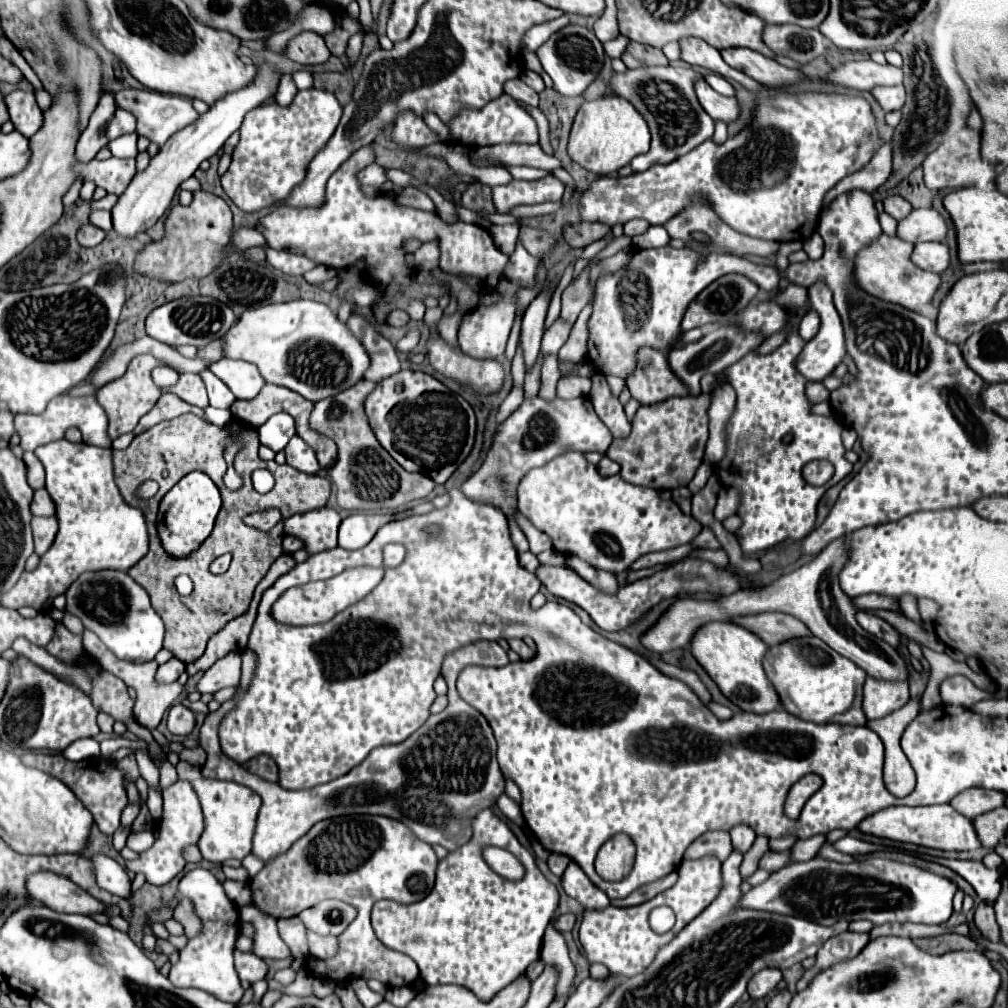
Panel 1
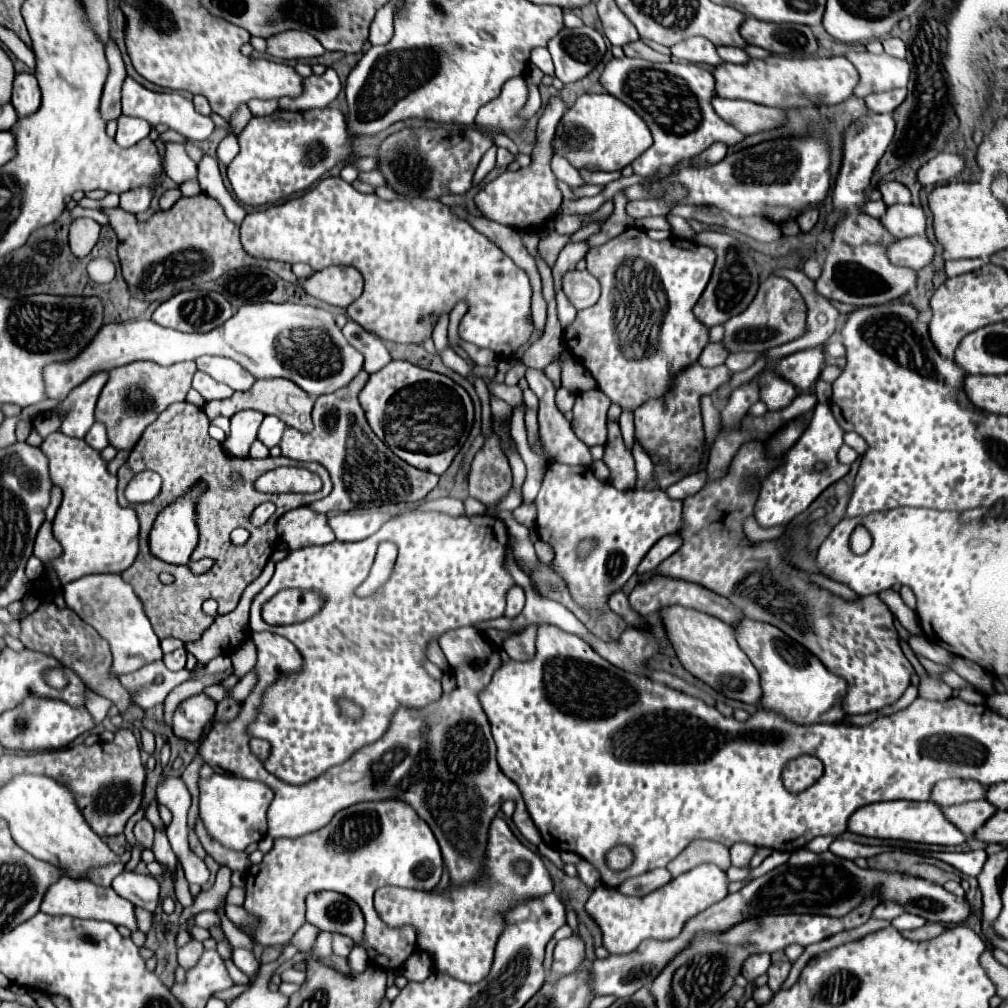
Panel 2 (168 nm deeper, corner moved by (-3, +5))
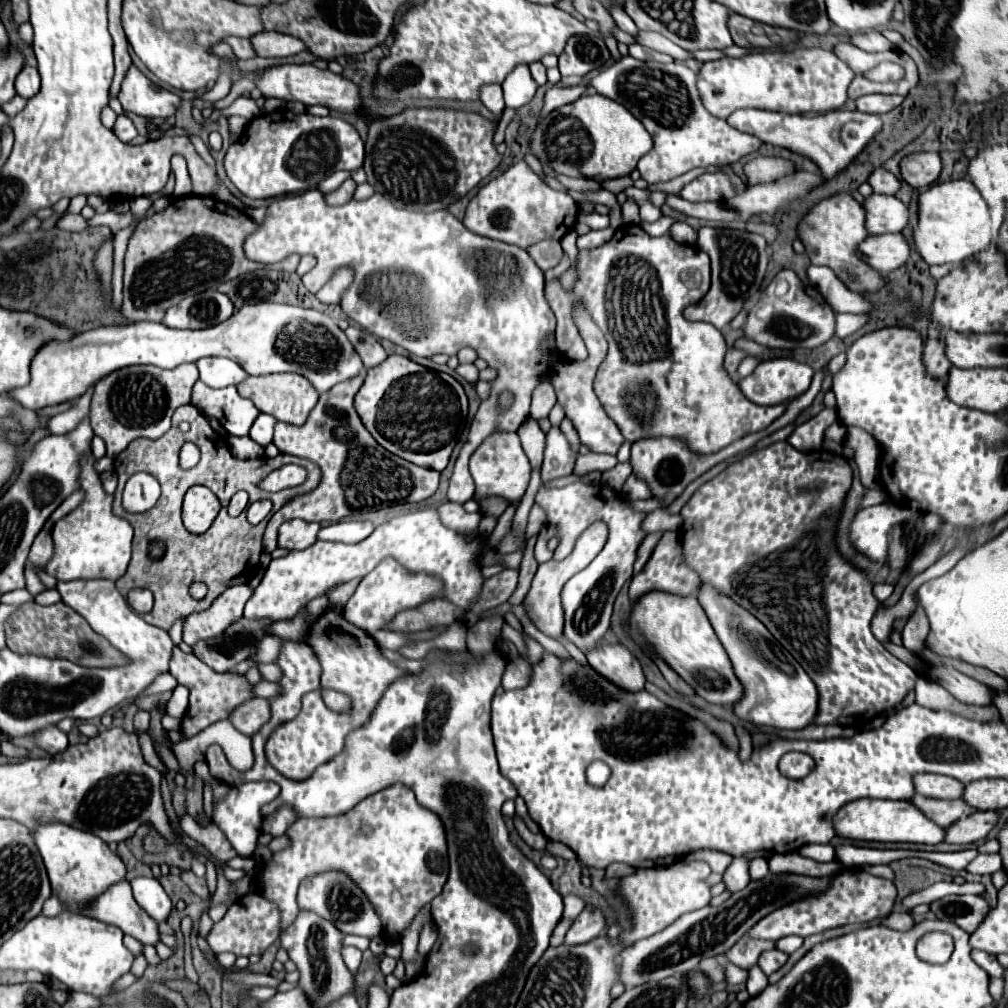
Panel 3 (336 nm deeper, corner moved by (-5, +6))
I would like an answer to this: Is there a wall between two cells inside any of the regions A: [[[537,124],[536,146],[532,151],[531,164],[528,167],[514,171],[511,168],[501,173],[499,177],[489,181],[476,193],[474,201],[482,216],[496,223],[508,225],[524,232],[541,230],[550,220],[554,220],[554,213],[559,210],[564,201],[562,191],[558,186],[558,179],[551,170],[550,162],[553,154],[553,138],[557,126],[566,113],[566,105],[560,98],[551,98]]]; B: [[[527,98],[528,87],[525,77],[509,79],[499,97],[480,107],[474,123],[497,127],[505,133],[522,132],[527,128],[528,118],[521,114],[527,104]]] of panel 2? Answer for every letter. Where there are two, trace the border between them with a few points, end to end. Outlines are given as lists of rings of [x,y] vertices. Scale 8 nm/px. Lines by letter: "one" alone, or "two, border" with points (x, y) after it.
A: one
B: one

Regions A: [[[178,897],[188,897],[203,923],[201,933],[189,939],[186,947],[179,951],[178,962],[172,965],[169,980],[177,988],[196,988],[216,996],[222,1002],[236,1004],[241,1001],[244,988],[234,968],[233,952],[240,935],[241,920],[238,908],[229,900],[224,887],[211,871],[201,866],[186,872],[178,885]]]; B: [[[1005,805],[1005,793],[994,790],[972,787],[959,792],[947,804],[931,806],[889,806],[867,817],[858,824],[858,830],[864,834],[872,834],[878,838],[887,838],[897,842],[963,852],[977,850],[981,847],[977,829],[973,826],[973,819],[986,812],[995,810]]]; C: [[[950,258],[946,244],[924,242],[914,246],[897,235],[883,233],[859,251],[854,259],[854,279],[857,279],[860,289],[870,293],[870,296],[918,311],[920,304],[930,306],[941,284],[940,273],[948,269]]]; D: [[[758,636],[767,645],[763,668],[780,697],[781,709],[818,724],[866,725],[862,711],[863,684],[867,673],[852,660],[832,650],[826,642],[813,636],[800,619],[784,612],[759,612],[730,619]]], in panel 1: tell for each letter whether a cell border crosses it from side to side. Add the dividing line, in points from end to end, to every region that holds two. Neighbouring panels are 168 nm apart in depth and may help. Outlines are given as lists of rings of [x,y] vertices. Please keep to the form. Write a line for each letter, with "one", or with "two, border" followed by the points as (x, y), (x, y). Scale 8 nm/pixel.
A: one
B: two, border (950, 803), (955, 809), (972, 819)
C: two, border (914, 246), (909, 258), (922, 269), (939, 275)
D: two, border (811, 635), (794, 636), (768, 647)

